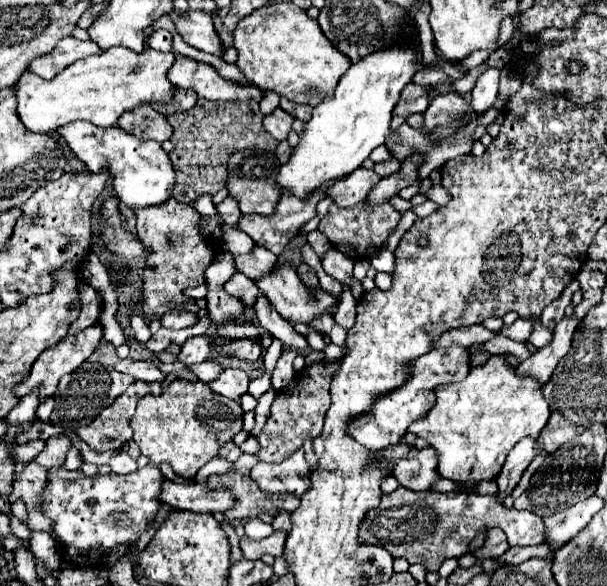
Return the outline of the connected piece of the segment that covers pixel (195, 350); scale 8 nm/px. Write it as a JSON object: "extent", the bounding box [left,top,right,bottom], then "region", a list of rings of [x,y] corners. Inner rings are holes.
{"extent":[178,335,212,365],"region":[[[202,335],[202,337],[190,337],[182,345],[182,351],[178,355],[178,361],[184,363],[184,365],[200,363],[200,361],[206,361],[208,359],[210,351],[212,351],[212,341],[206,335]]]}

